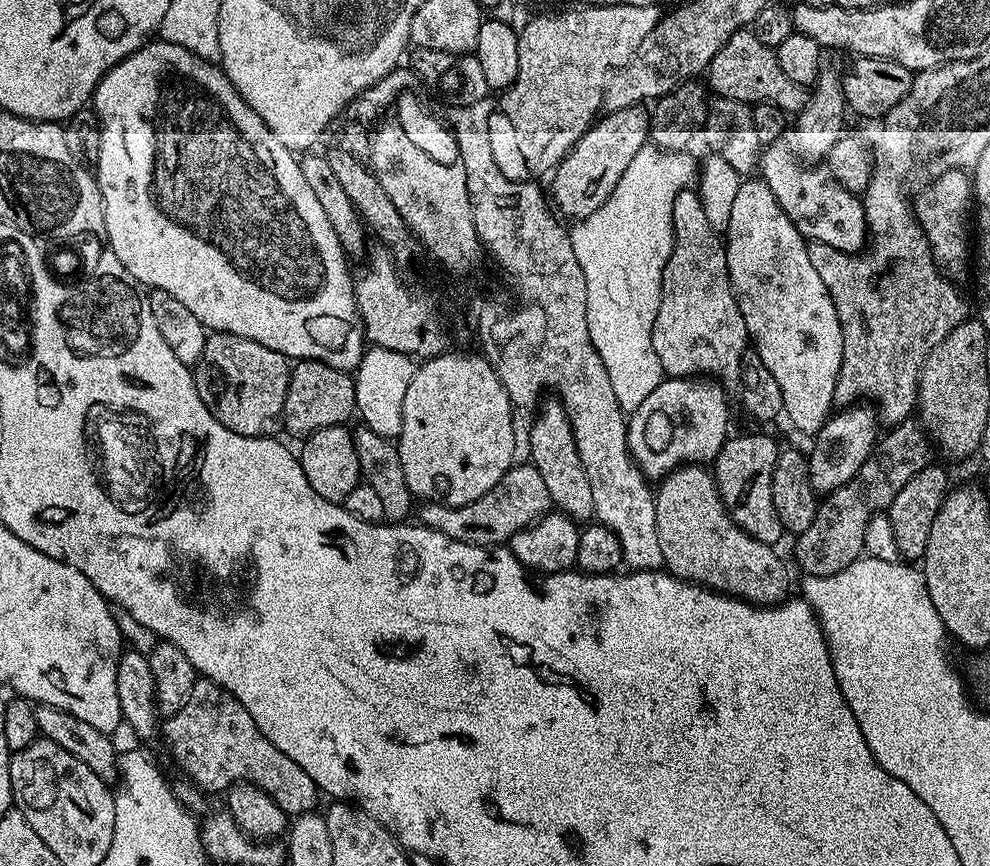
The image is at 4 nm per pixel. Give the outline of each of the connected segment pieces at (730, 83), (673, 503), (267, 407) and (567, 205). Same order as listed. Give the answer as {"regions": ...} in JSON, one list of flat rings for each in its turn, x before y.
{"regions":[[[752,30,736,31,716,54,706,69,706,84,713,88,716,96,727,96,730,100,741,100,746,105,773,104,786,114,795,114,804,107,809,98,805,85,790,82,778,66,773,49,766,47,755,37]],[[687,463,683,467,673,469,659,481,654,495,658,543,662,550,664,568,673,576,726,596,734,596,737,600,747,600,749,604,757,606,771,606,789,599,788,568,780,561,777,549,773,545,758,542,732,520,728,507,720,497,716,477,707,467,699,463]],[[212,332,202,350,202,358,194,365,198,398,206,402,206,410,239,436,277,435,282,428,284,403,290,375,290,361,250,338,229,332]],[[643,103,603,113,591,128,586,129,582,138,578,138,578,142,551,173,550,200,555,211,561,217,569,216,572,222,582,221,594,214,594,210,610,198,614,186,618,186,618,178,626,174,626,166,630,166,634,154,645,148,649,140,650,112]]]}

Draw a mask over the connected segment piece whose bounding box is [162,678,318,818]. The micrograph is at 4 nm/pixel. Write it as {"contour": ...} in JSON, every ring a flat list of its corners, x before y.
{"contour":[[197,679,186,706,163,721,162,736,163,732,164,744,173,762,205,793,223,793,237,782,247,782,262,789,289,817,301,816,317,807,318,789,310,774,282,754,282,750,258,730,246,706,213,680]]}

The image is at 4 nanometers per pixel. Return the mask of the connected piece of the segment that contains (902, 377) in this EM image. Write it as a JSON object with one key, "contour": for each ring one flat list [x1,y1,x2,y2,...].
{"contour":[[888,136,884,148,888,152,880,152,880,168,872,168,868,189,862,194,870,247,853,254,834,250,829,244,809,243,808,253,818,278,826,282,842,326,842,366,834,401,851,406,863,398,875,405,879,419,891,426,917,411,916,387,924,360,969,312,956,289,959,287,932,259,913,205,900,200,900,192,896,192,896,156,904,152,900,140]]}

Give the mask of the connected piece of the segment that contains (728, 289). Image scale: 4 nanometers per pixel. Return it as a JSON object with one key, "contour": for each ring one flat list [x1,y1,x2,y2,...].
{"contour":[[685,190,678,194,678,198,674,202,674,210,672,211,672,226,674,229,674,243,672,246,672,253,670,254,670,258,666,262,666,266,664,267,664,277,662,278,662,282,660,283,660,305,658,306,658,314,656,315,656,321,654,322,654,326,652,327,652,349,654,350,654,354,658,354,658,362,662,367,664,367,665,373,669,377,691,377,691,378,700,378,705,374,712,374,708,372,732,372,735,373,737,369,741,367,742,359,740,360,740,351,745,347,746,349,750,344,750,337,748,335,748,331,746,330,746,322,744,321,744,315,742,314,742,310,738,306,738,302,736,301,736,296,732,292,732,283,730,282,730,278,728,277,728,263,726,262,726,250,724,249,725,241,722,239,721,233,716,232,710,226,710,221,706,219,706,210,702,210,702,202,700,201,699,195,695,191]]}

